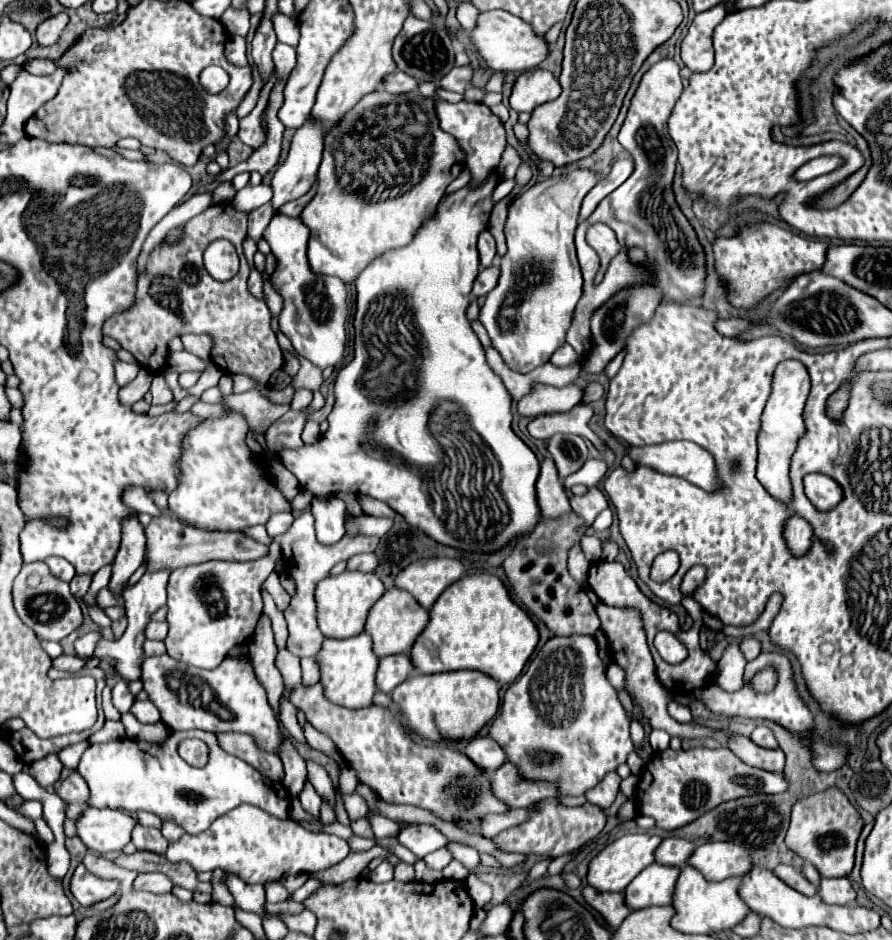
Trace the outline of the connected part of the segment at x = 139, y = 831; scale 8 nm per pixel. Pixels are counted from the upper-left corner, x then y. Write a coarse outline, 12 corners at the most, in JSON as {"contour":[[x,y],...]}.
{"contour":[[134,827],[136,849],[166,853],[168,841],[154,827]]}

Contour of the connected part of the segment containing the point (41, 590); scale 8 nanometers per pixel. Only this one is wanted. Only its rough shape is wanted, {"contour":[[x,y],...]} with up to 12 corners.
{"contour":[[46,563],[14,579],[14,609],[38,639],[62,641],[82,625],[66,581]]}

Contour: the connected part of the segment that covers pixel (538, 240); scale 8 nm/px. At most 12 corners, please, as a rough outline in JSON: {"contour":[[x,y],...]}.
{"contour":[[594,169],[530,185],[480,323],[512,371],[564,345]]}

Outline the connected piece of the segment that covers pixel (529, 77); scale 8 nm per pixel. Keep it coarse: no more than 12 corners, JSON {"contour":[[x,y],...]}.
{"contour":[[544,69],[524,71],[510,107],[532,113],[560,95],[558,79]]}

